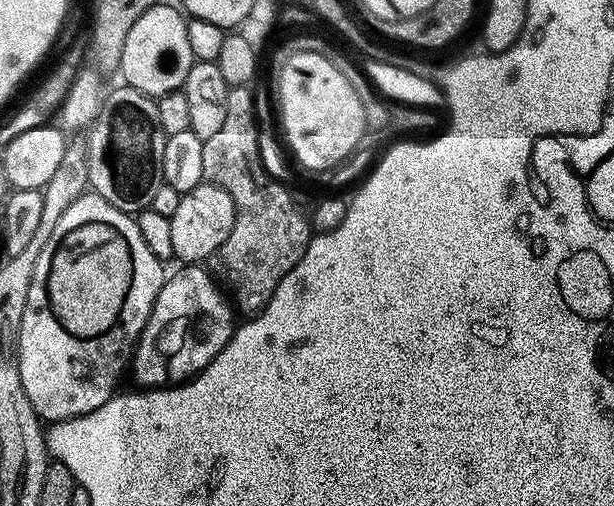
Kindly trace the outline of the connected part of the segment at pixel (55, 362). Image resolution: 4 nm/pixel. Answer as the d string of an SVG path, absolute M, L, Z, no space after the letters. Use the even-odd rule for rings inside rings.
M18 356L22 386L33 403L34 410L44 422L72 420L76 416L89 416L117 391L116 383L126 372L130 361L125 356Z

